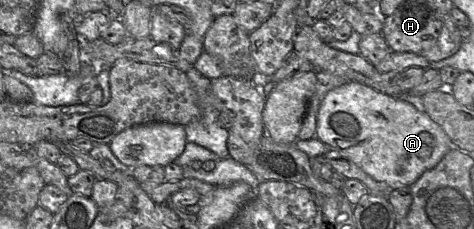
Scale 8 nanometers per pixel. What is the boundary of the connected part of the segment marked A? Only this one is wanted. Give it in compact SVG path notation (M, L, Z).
M349 81L326 94L319 107L315 138L390 189L410 187L454 148L442 127L425 111L356 81Z

